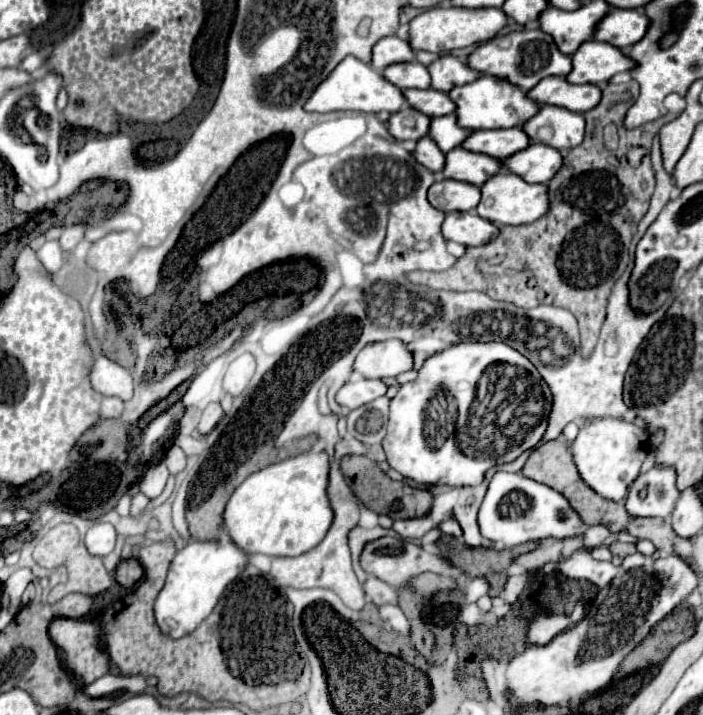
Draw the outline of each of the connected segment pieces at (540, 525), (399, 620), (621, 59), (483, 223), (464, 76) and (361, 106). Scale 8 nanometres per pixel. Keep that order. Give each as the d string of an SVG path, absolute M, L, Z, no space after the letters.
M495 472L489 482L485 500L479 508L479 530L491 542L503 542L507 546L521 546L527 542L543 542L549 538L573 538L583 536L587 524L571 508L567 498L557 490L539 484L523 474Z
M383 604L383 606L379 606L379 614L381 614L381 618L385 620L385 622L389 622L391 626L397 626L397 628L401 628L401 632L409 632L407 628L407 618L403 616L403 612L401 612L401 608L399 606L395 606L395 604Z
M589 40L571 54L573 70L567 74L571 84L605 84L617 72L631 70L631 60L611 44Z
M449 212L441 224L445 240L453 240L465 246L483 246L495 238L497 226L477 216L477 212Z
M443 54L437 60L433 60L429 64L429 74L431 74L431 88L439 92L449 92L459 84L469 84L471 80L477 78L477 72L473 72L467 64L459 62L451 54Z
M345 56L333 72L313 90L309 100L305 102L303 110L307 112L343 112L343 110L353 110L353 112L387 112L393 114L405 104L403 92L387 82L379 72L375 72L369 64L357 60L355 56Z

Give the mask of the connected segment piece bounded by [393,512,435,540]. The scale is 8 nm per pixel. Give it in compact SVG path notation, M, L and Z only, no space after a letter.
M431 512L425 514L425 516L419 516L419 518L407 518L407 520L395 520L393 522L393 530L405 540L409 538L419 538L423 536L425 532L429 532L433 528L433 518L431 518Z

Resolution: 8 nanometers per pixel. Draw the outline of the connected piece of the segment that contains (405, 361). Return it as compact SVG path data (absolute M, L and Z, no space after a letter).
M383 340L367 344L355 358L353 370L365 378L389 378L413 368L411 354L401 340Z

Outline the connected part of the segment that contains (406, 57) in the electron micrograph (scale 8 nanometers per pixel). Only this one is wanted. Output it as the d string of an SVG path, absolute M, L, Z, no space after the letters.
M385 36L373 46L371 66L375 70L387 68L389 64L395 64L395 62L409 62L409 60L413 60L413 50L405 40L397 36Z

